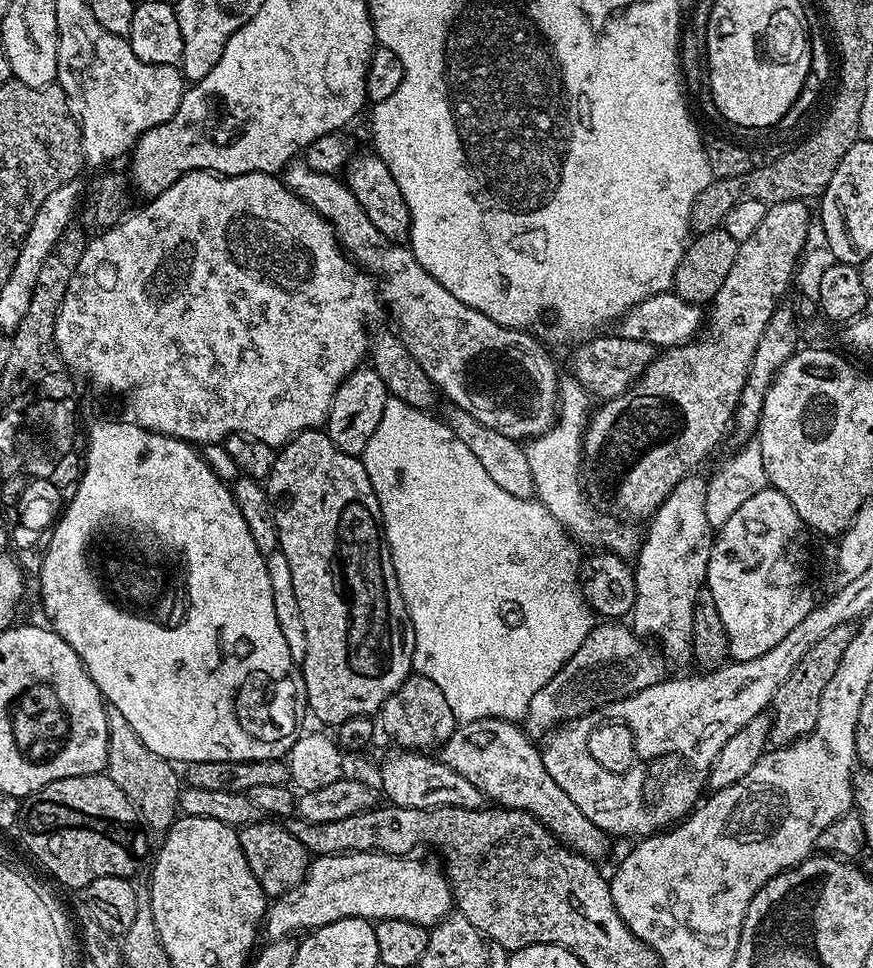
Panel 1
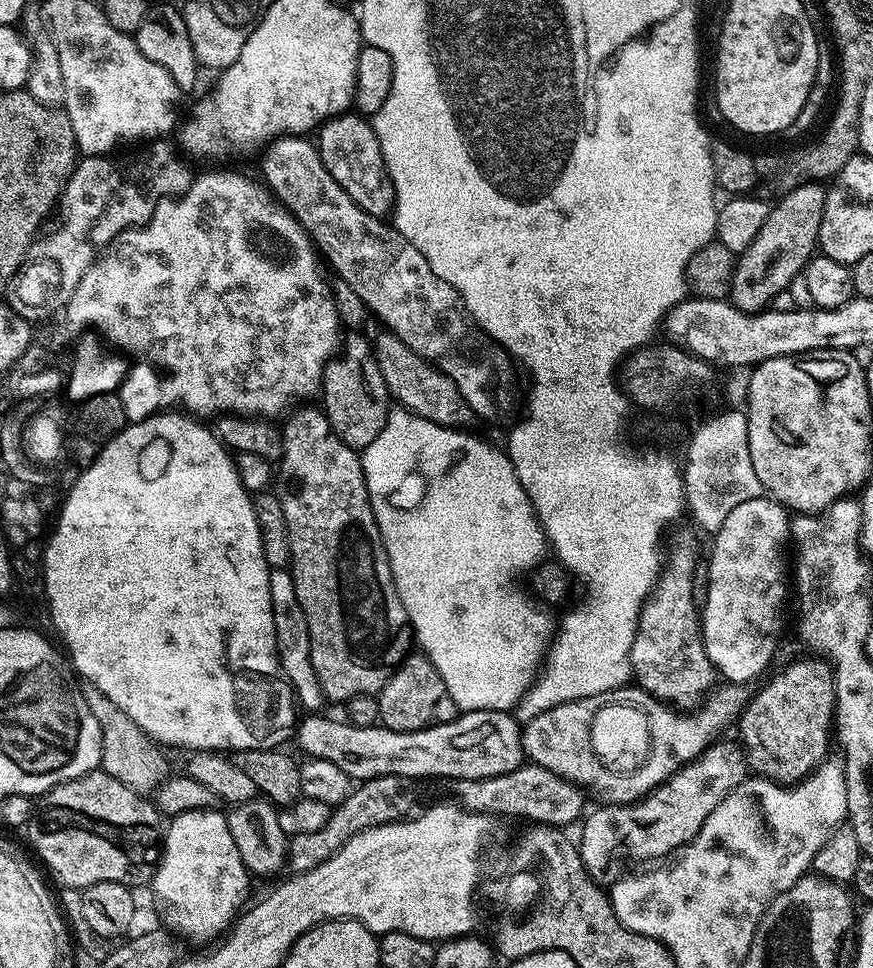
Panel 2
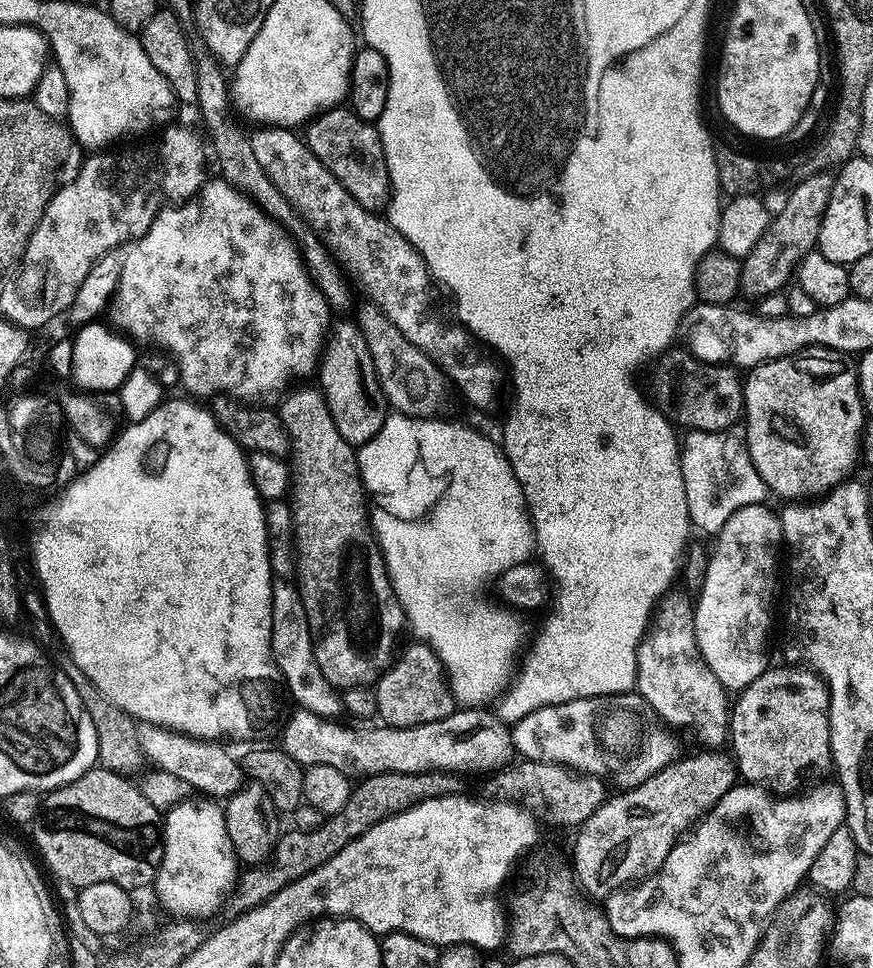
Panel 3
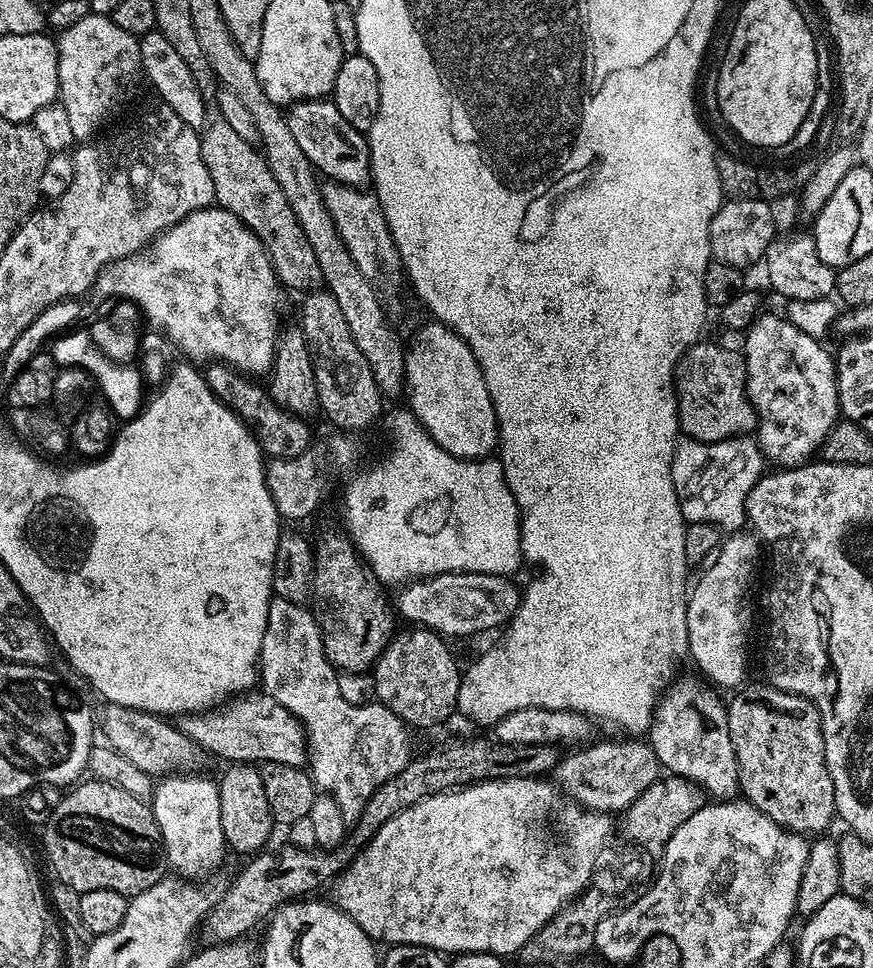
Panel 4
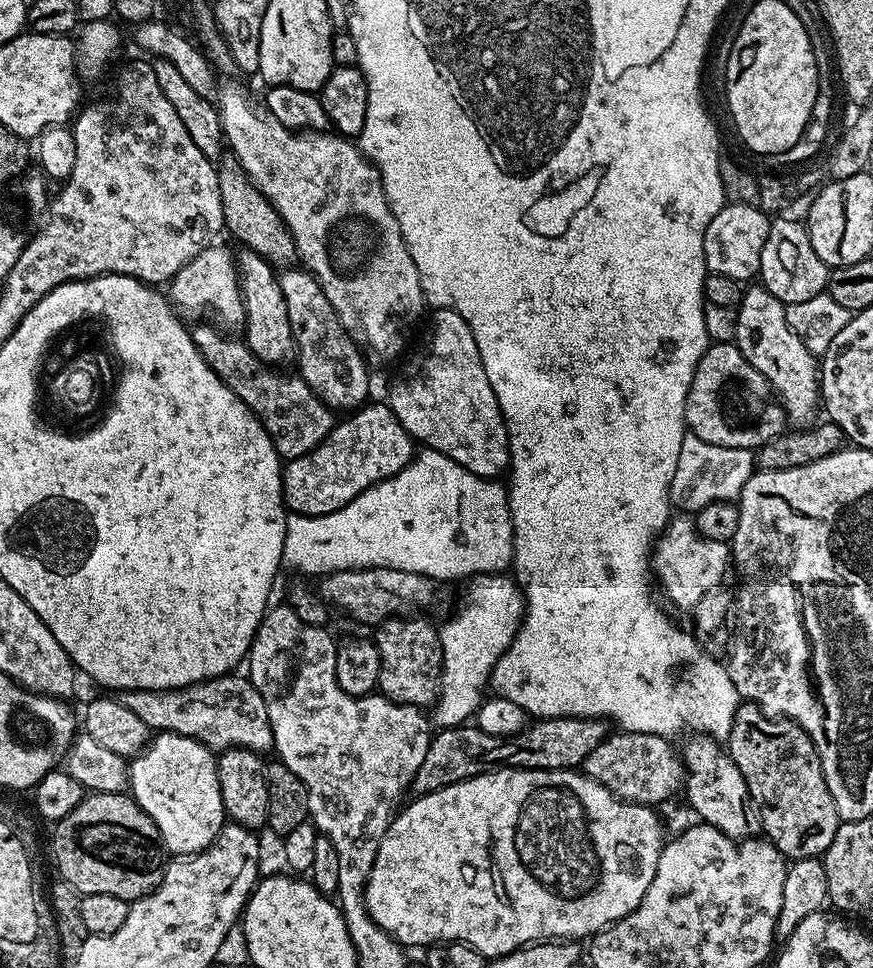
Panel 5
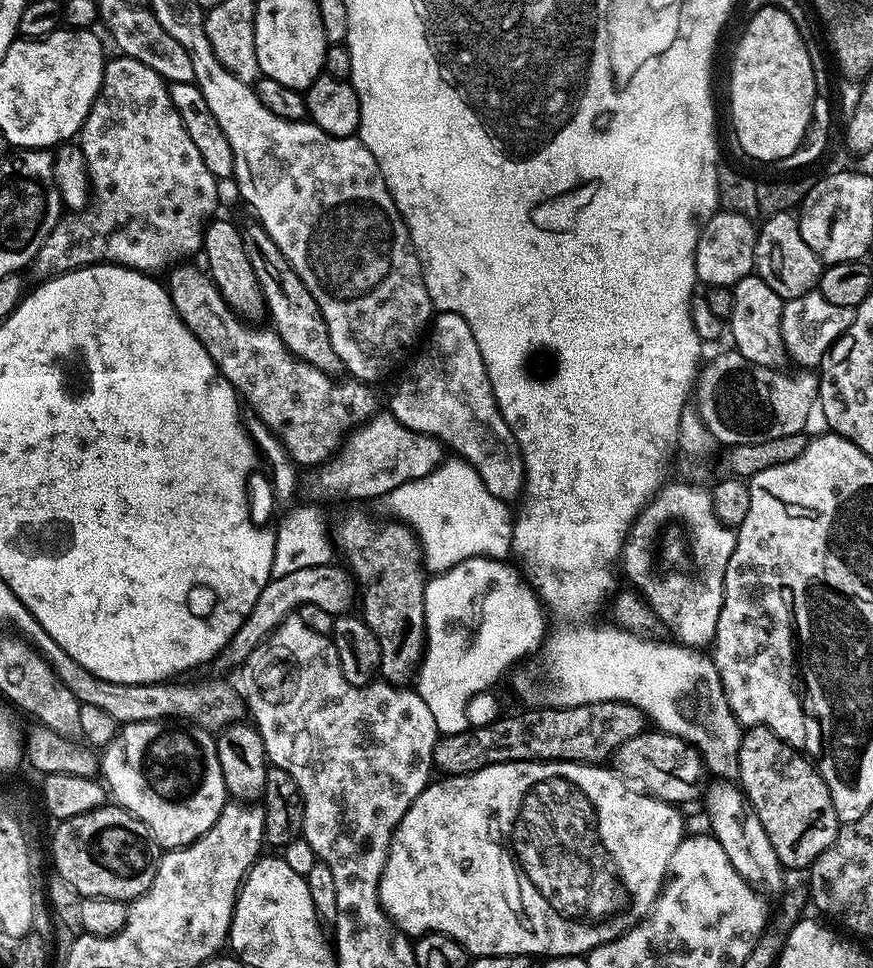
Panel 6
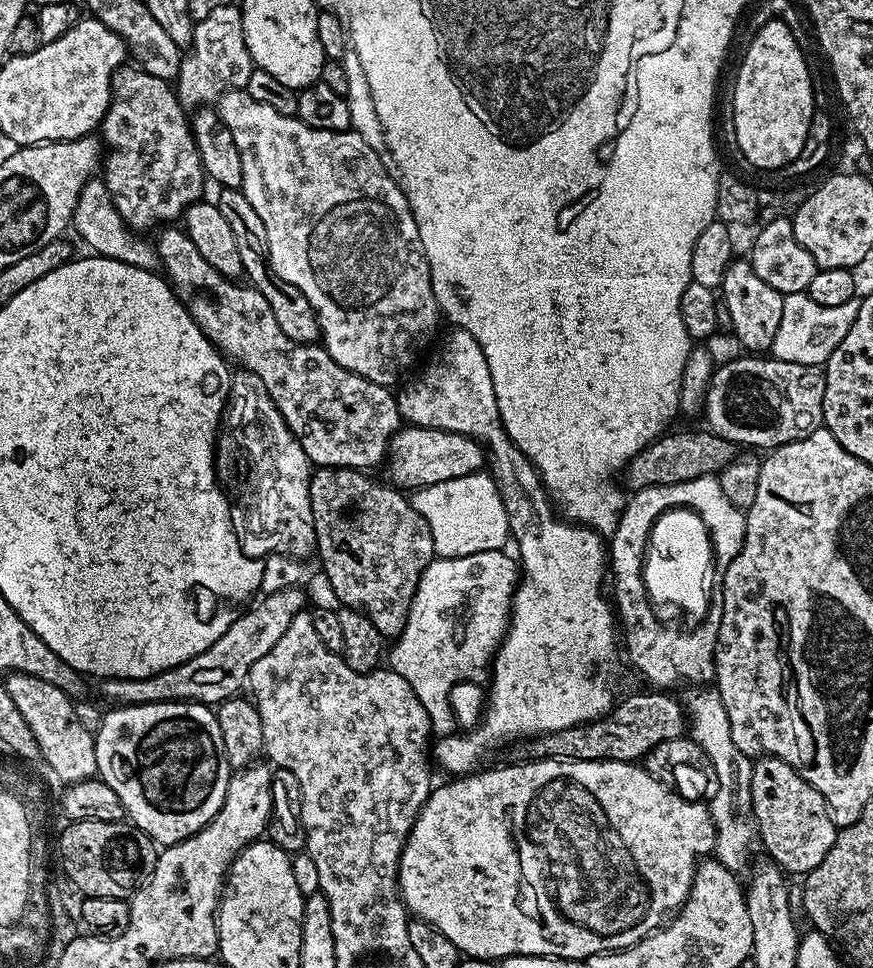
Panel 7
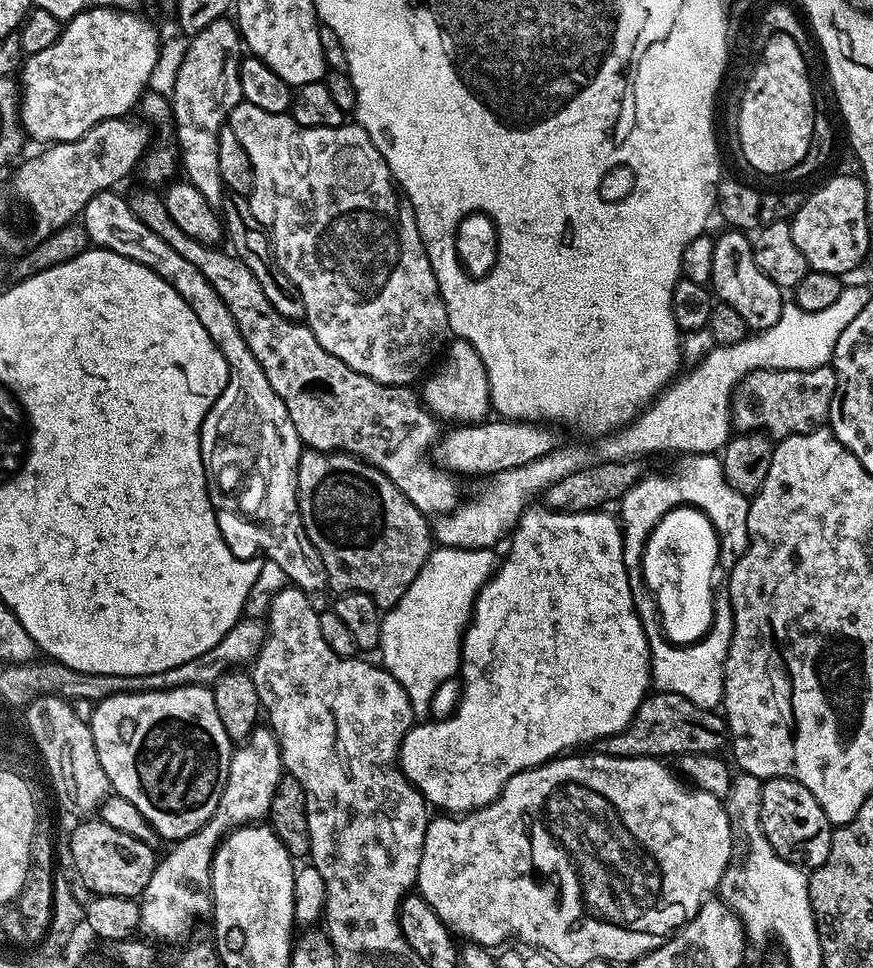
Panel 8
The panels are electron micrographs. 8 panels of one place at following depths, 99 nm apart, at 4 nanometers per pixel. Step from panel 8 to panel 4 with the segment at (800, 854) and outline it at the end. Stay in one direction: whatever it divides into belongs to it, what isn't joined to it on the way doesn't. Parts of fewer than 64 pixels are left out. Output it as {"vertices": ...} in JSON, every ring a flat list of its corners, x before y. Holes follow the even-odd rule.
{"vertices":[[767,682,750,684,741,687,735,693,737,696,732,701,729,699,726,704,730,738,734,742,734,754,738,758,743,799,749,800,755,808,762,810,762,814,766,814,766,818,778,822,778,826,782,826,787,832,799,832,805,838,827,833,824,831,831,826,836,816,836,799,834,782,826,766,822,722,816,705,807,696,778,690]]}

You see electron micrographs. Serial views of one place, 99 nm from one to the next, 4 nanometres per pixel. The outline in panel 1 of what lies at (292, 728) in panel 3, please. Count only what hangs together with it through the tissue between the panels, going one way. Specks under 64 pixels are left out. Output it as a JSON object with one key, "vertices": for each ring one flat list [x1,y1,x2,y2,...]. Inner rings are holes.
{"vertices":[[491,716,485,720,470,720,457,726,454,734,450,734,450,738,439,745,438,759,450,766,450,770,458,770,462,778,470,778,470,782,474,782,474,786,478,786,478,790,489,801,495,802,501,808,517,808,529,812,534,818,541,820,567,848,588,860,600,862,608,852,609,833,594,826,594,822,590,822,590,818,586,818,586,814,582,814,582,810,578,810,578,806,570,802,566,790,562,790,562,786,558,786,558,782,554,782,550,774,546,774,546,766,540,757,541,749,537,745,535,748,531,743,535,744,519,723,495,720]]}

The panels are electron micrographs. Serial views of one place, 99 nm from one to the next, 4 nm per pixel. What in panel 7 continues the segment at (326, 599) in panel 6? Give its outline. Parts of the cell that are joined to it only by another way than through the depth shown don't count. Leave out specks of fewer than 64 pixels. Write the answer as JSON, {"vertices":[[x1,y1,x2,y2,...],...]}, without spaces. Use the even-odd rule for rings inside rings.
{"vertices":[[289,586,261,595,260,601,257,599,251,607,241,611,230,630,226,630,226,634,222,634,222,638,218,638,218,642,210,646,210,650,202,650,202,654,190,658,190,662,182,662,170,670,162,670,146,678,103,677,99,681,101,694,116,700,112,702,124,704,190,700,193,704,218,706,223,700,232,699,241,691,240,687,243,689,247,685,254,662,258,662,258,658,263,658,265,654,270,654,270,650,274,650,274,642,278,642,278,638,286,634,290,622,294,622,296,615,305,611,302,589,300,586]]}

